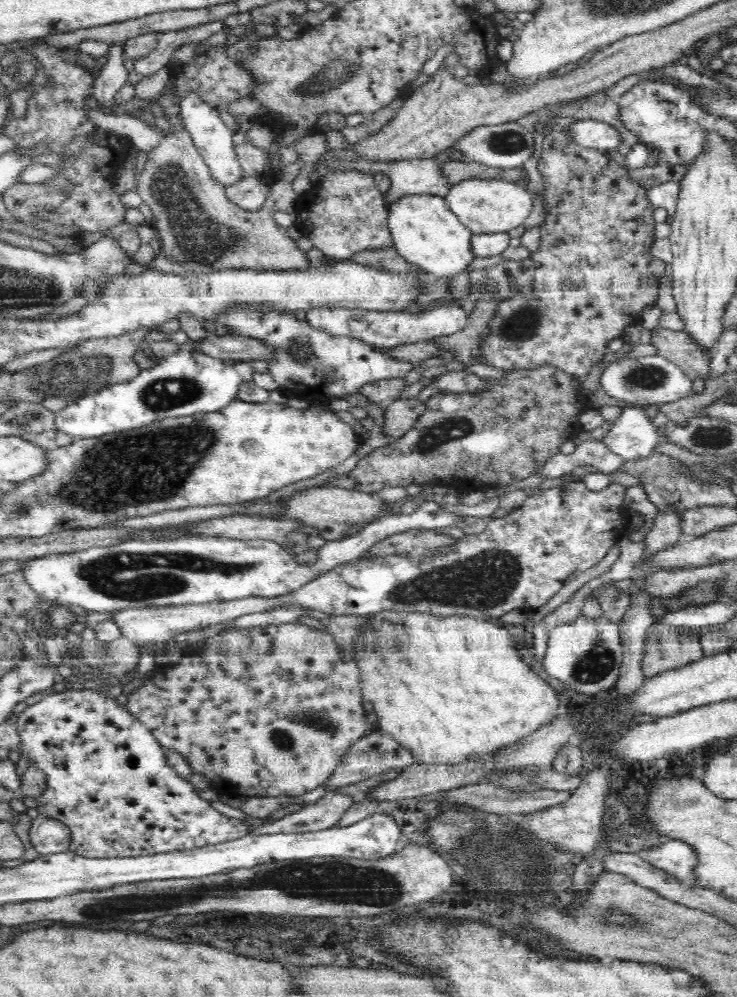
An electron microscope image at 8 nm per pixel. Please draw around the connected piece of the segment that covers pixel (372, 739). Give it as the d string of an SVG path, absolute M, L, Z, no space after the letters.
M376 730L369 735L363 736L357 740L347 751L342 762L334 769L334 774L325 782L328 791L348 786L349 784L361 784L364 780L378 776L382 772L392 769L404 769L410 764L416 763L414 753L408 747L402 747L394 737Z

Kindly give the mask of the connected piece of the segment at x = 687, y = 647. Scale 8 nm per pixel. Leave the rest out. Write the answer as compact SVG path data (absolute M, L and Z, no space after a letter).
M654 622L647 628L641 669L645 678L676 669L702 658L697 633L688 627L672 627Z

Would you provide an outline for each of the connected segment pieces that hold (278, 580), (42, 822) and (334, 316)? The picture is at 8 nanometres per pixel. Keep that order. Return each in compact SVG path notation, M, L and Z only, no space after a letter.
M435 501L422 502L418 510L410 515L382 517L378 522L365 526L362 531L348 538L326 541L318 550L317 560L311 566L296 562L290 548L282 548L278 542L262 538L252 540L232 539L216 536L182 535L177 539L140 541L130 539L108 548L90 548L70 554L58 554L26 560L22 567L32 589L51 603L60 602L64 607L75 604L90 612L122 611L149 607L172 607L182 605L206 605L211 602L231 601L246 597L270 598L290 594L312 579L327 573L340 563L350 562L368 552L372 545L388 536L411 529L434 529L457 526L463 516L442 509Z
M40 816L33 820L30 842L40 855L67 852L71 841L71 831L66 824Z
M461 305L433 306L424 313L404 311L377 311L360 308L340 308L319 306L309 308L306 319L310 326L332 335L351 335L380 349L396 349L420 341L429 341L437 336L460 333L466 328L468 314Z

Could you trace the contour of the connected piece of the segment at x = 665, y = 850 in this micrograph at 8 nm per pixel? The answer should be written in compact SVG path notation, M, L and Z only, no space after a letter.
M666 839L664 844L644 849L644 854L640 852L640 855L654 868L676 876L677 880L686 880L694 874L694 866L698 864L696 852L688 844L676 840Z

